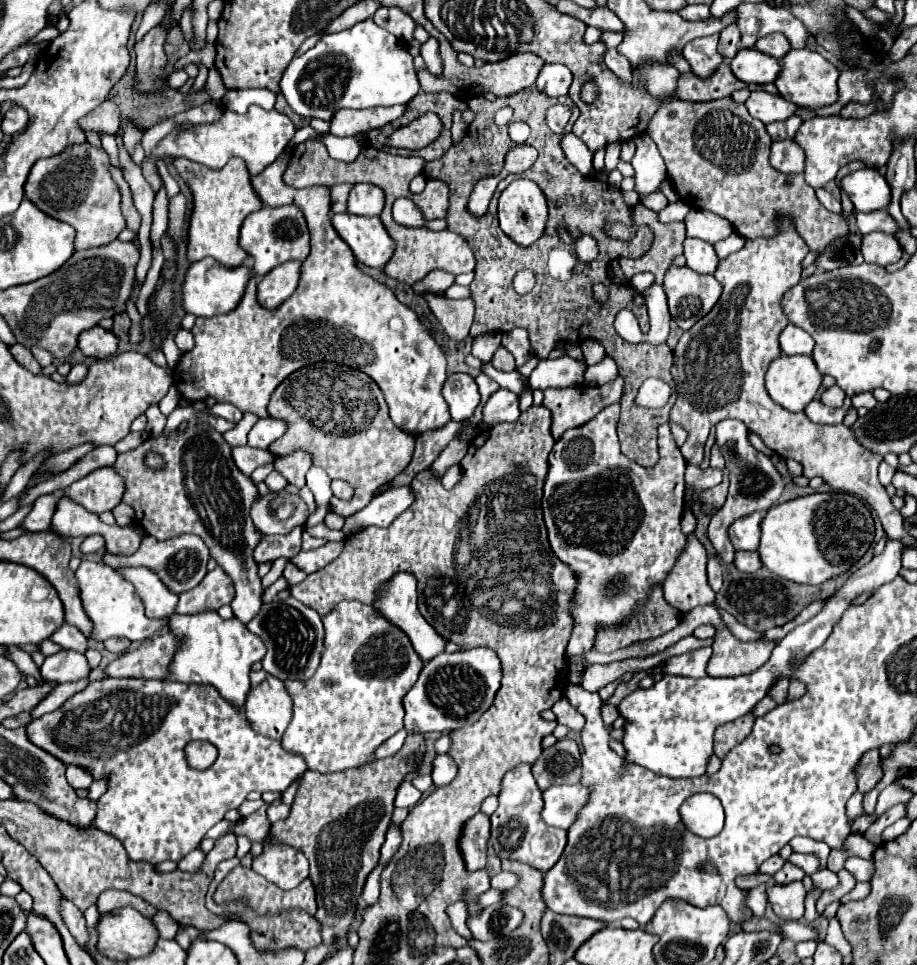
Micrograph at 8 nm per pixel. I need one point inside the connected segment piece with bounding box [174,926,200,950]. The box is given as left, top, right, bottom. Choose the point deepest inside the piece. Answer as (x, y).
(185, 935)

